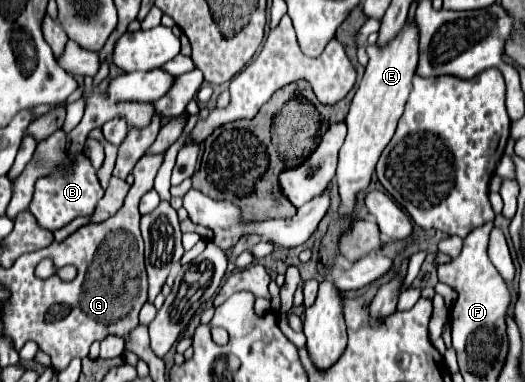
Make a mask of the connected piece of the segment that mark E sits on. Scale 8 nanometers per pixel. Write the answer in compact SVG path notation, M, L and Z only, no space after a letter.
M408 25L400 31L400 35L384 49L378 49L376 45L368 45L366 53L370 57L364 79L360 81L360 87L352 99L350 113L346 117L348 125L348 135L346 141L340 149L340 159L338 159L338 171L336 171L336 181L338 181L338 191L340 191L340 219L350 221L354 217L354 207L356 207L356 195L360 191L366 191L376 163L380 159L380 153L384 147L390 143L396 123L404 113L404 105L408 99L408 93L412 89L412 75L416 73L416 63L418 63L418 31L416 25Z

